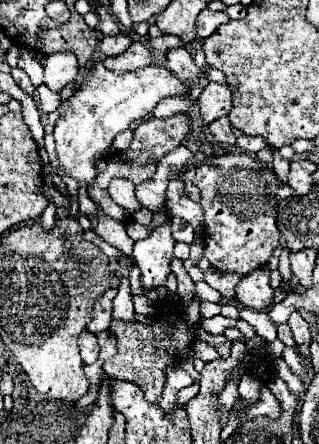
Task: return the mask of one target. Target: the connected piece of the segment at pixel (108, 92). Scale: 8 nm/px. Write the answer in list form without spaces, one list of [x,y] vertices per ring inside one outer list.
[[[97,62],[93,70],[87,72],[83,84],[79,90],[59,106],[61,118],[55,124],[53,136],[57,142],[57,156],[59,156],[59,168],[61,168],[61,178],[67,184],[69,190],[69,212],[75,216],[79,210],[77,204],[77,190],[79,182],[85,180],[87,184],[95,180],[95,160],[99,154],[109,150],[113,144],[113,138],[127,130],[131,122],[141,120],[143,116],[151,114],[155,104],[163,98],[187,94],[187,86],[169,70],[161,66],[145,66],[135,72],[123,72],[115,74],[103,66],[103,62]]]

